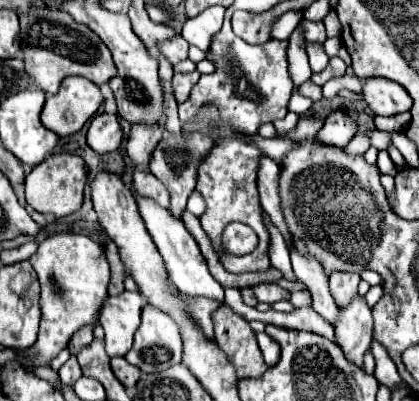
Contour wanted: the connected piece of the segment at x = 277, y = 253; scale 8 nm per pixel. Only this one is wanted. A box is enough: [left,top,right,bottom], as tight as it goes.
[265,215,299,283]

